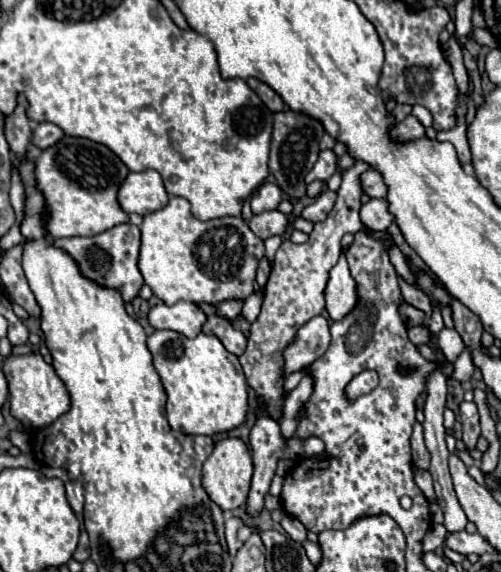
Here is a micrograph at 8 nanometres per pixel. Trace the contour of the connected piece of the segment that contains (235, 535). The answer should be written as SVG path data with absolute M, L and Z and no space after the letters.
M227 516L225 520L225 538L227 538L227 546L229 546L229 554L235 556L237 550L247 542L247 538L253 534L253 532L259 532L257 528L245 524L241 518L237 516Z

